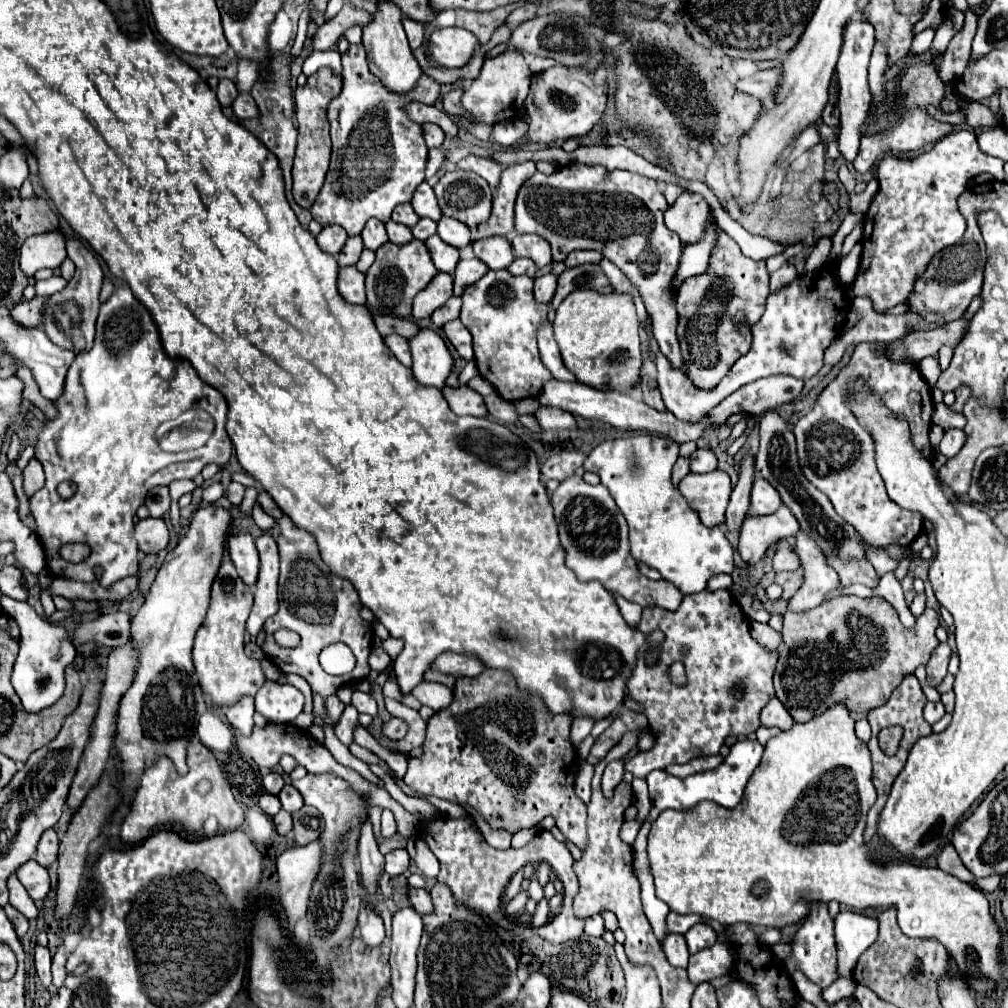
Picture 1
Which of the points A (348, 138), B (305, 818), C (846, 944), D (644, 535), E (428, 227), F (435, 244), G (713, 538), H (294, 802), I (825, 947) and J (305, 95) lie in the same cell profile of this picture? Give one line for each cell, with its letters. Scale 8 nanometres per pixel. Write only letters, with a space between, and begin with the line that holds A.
A
B
C
D G
E
F
H
I
J

